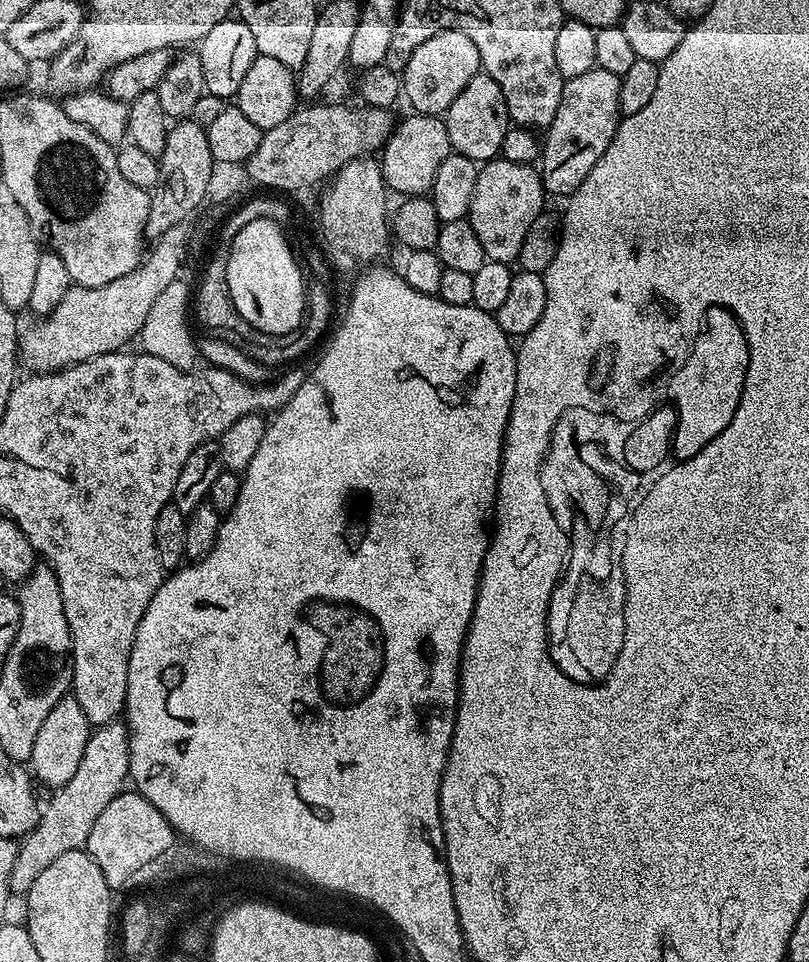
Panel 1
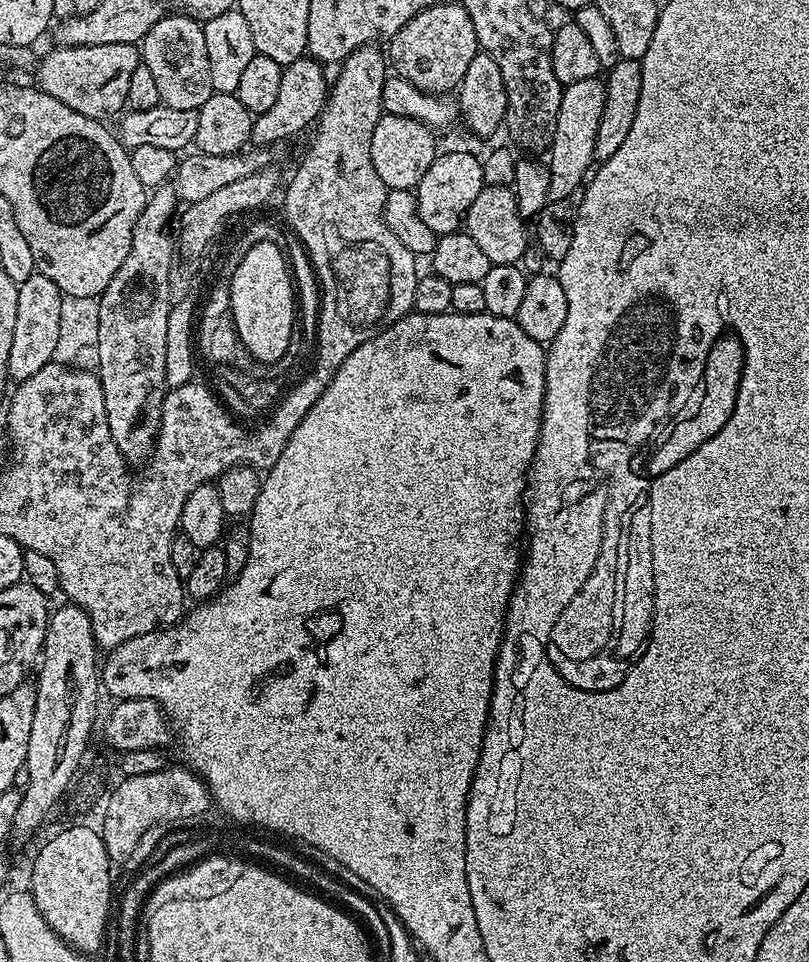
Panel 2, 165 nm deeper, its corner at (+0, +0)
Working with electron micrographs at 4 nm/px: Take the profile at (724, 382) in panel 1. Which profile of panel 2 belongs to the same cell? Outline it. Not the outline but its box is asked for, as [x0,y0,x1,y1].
[656,340,740,472]

